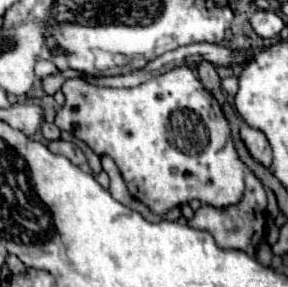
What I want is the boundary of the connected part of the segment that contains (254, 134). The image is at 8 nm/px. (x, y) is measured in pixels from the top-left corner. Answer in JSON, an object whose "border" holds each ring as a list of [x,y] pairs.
{"border":[[[242,123],[240,137],[242,137],[244,145],[248,147],[248,151],[252,153],[252,157],[256,161],[260,161],[264,167],[270,167],[270,163],[272,163],[272,149],[270,149],[270,143],[268,143],[266,135],[260,129],[254,129],[254,127]]]}

